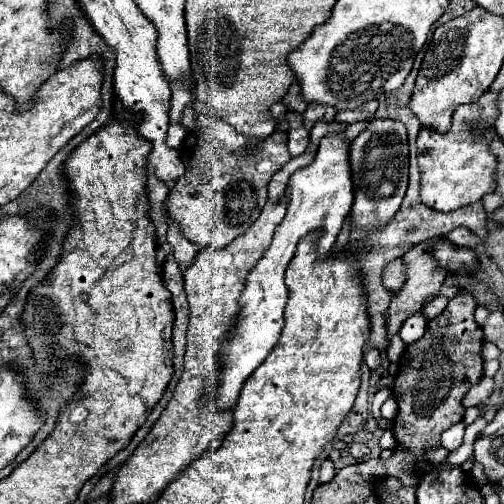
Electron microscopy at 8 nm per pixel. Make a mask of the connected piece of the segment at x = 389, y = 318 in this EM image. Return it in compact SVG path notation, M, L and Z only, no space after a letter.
M419 243L419 245L415 245L413 249L409 249L409 251L403 255L407 281L405 281L403 287L395 293L393 301L389 303L389 307L387 307L387 311L385 311L385 329L387 329L387 337L389 337L389 339L391 339L393 335L397 335L401 323L403 323L409 315L417 313L417 311L427 303L429 297L439 295L439 289L441 289L441 285L443 285L443 279L445 279L447 271L439 269L439 267L435 265L431 253L427 253L427 251L429 251L429 245L427 245L427 243L423 243L423 245Z

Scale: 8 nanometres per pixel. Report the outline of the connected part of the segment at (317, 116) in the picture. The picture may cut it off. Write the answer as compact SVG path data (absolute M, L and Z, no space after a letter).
M309 105L307 111L303 113L303 125L307 125L307 129L313 129L313 125L323 119L323 115L325 115L325 107Z

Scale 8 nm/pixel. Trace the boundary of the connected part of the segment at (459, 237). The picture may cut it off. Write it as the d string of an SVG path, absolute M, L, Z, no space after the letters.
M457 227L457 229L453 229L453 231L447 235L447 239L449 239L451 243L459 245L459 247L471 247L471 249L475 249L475 247L477 247L477 241L479 241L479 237L477 237L471 229L467 229L467 227Z

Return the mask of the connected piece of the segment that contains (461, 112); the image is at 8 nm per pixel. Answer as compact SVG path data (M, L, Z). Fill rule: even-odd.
M485 93L477 103L471 105L459 105L453 113L451 127L445 135L433 133L429 129L421 129L417 137L417 163L421 171L421 201L423 205L437 209L437 211L455 211L459 207L471 205L479 201L483 195L491 193L495 189L495 171L497 171L497 159L489 153L489 143L495 137L495 101L497 93Z

